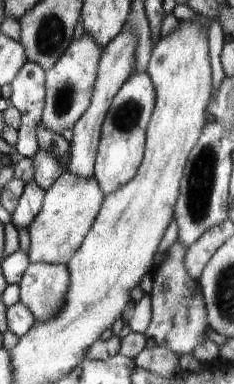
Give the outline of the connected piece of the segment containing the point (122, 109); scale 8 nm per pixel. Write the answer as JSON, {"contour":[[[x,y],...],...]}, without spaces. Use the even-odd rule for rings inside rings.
{"contour":[[[145,71],[133,73],[114,96],[102,124],[102,136],[94,164],[94,177],[105,195],[126,185],[137,174],[138,166],[145,156],[146,130],[156,104],[157,90],[152,78]]]}

